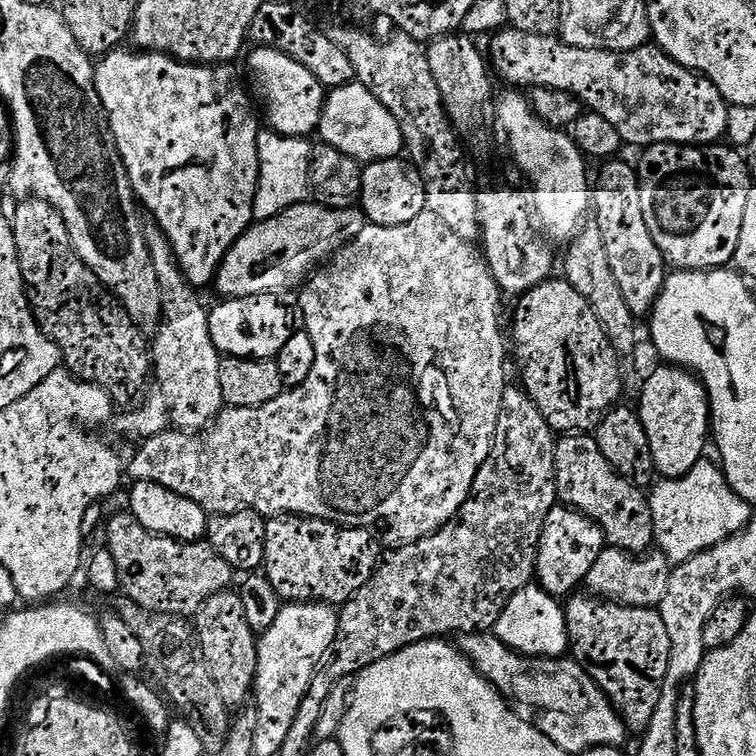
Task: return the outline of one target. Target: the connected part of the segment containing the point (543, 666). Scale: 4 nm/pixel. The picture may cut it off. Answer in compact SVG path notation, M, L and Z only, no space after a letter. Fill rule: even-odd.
M468 634L463 640L464 654L476 664L481 675L487 677L500 695L513 705L529 708L531 719L540 731L559 744L565 753L584 754L589 748L623 745L625 721L579 659L522 656L495 634Z

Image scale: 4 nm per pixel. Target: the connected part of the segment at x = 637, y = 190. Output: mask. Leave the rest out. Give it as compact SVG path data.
M616 158L603 165L604 173L600 176L600 189L597 187L594 192L594 210L600 214L602 231L608 243L608 253L610 254L610 264L614 270L614 278L626 298L626 302L631 306L633 313L651 313L654 305L664 289L666 281L666 261L662 250L656 241L656 233L650 223L650 212L644 209L644 196L646 200L646 188L640 185L640 176L628 164L623 164L623 159Z

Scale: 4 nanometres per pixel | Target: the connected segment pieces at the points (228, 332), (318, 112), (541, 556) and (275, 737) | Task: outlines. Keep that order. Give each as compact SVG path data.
M291 291L263 292L253 296L233 296L221 299L220 305L210 312L212 321L212 340L221 353L232 358L247 358L250 360L270 360L280 355L287 349L290 338L294 334L292 328L296 324L296 300Z
M259 45L254 50L248 60L248 66L262 94L268 112L269 127L280 136L311 137L319 129L324 113L325 86L306 66L279 49Z
M557 506L553 508L552 513L548 515L548 521L544 524L540 549L536 552L535 579L540 582L548 579L544 587L552 596L567 597L585 583L590 568L594 566L595 560L605 547L604 531L596 521L571 506Z
M285 603L273 624L263 629L259 641L259 675L254 687L254 700L260 703L255 741L259 747L272 747L274 750L282 748L310 690L311 680L333 651L340 635L340 612L331 603L300 603L304 604Z

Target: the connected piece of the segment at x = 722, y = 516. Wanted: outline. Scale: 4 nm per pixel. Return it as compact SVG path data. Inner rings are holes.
M709 457L697 462L684 476L663 481L656 494L650 498L655 522L655 541L657 547L668 557L673 565L683 564L698 553L720 545L722 541L743 532L746 525L754 518L753 505L741 498L727 482L723 469Z

